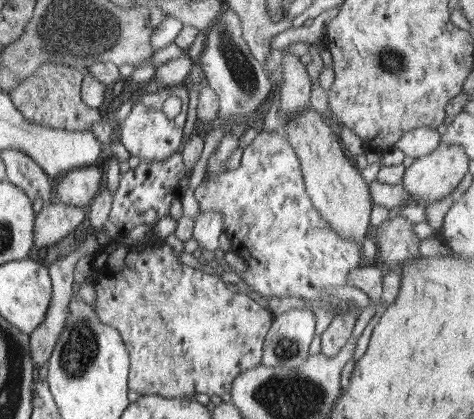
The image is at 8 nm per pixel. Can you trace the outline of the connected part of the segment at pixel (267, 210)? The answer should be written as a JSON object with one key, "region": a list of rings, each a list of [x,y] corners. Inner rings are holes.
{"region":[[[262,131],[259,133],[259,135],[246,147],[246,149],[244,149],[240,166],[237,169],[228,170],[227,172],[224,172],[218,177],[212,179],[204,179],[204,181],[194,190],[194,195],[197,199],[198,207],[200,208],[200,214],[205,211],[219,211],[219,213],[221,213],[223,231],[231,241],[230,253],[237,255],[237,257],[247,266],[246,271],[240,273],[240,276],[241,279],[244,280],[244,283],[246,283],[246,285],[248,285],[254,293],[260,293],[260,295],[262,295],[262,297],[266,300],[271,297],[296,297],[296,299],[302,299],[306,302],[310,301],[312,305],[320,307],[320,309],[324,309],[324,311],[330,311],[333,317],[337,317],[337,315],[339,315],[339,313],[343,313],[345,309],[353,307],[348,303],[339,301],[324,291],[326,291],[326,289],[330,289],[330,287],[332,287],[332,289],[338,289],[339,287],[344,287],[349,284],[350,270],[358,268],[364,263],[363,255],[361,253],[362,251],[360,247],[355,244],[353,239],[341,237],[341,235],[338,235],[337,231],[330,228],[329,223],[322,219],[318,210],[313,206],[312,200],[305,188],[305,181],[303,180],[298,156],[295,154],[294,148],[290,145],[287,137],[282,133],[279,131]]]}

